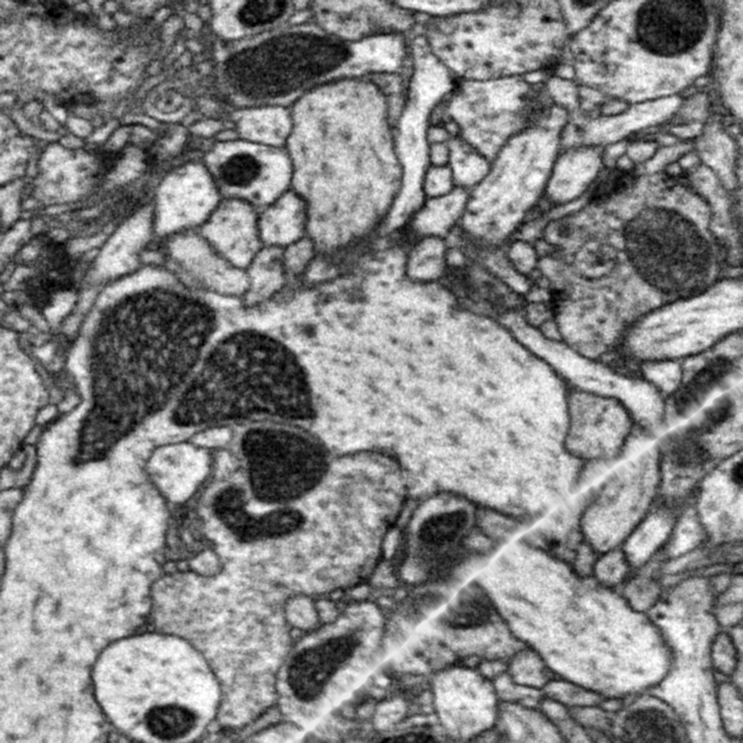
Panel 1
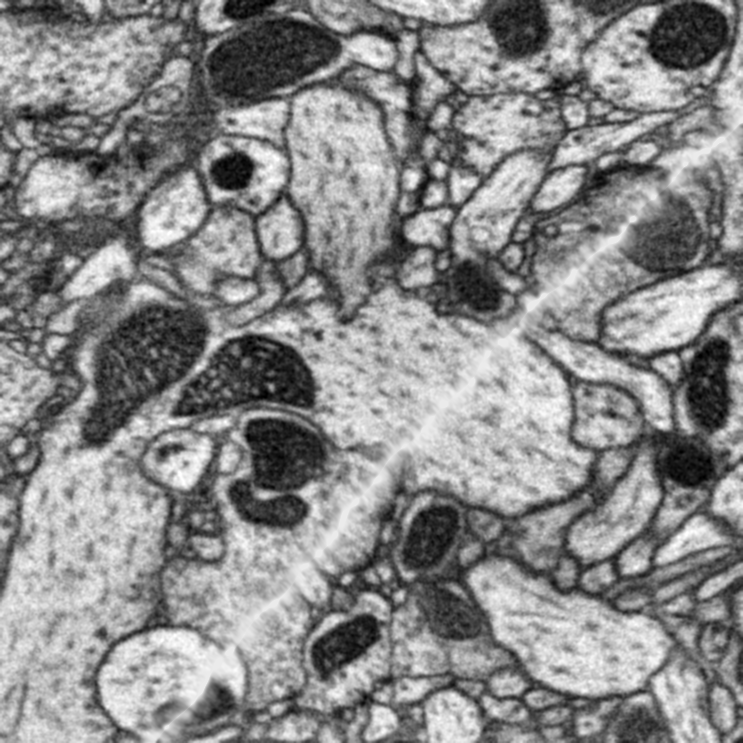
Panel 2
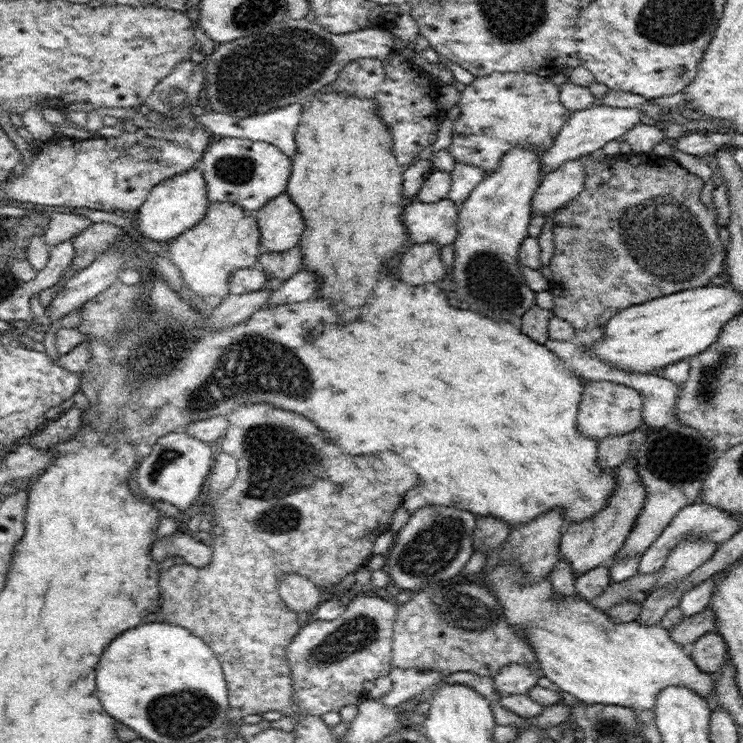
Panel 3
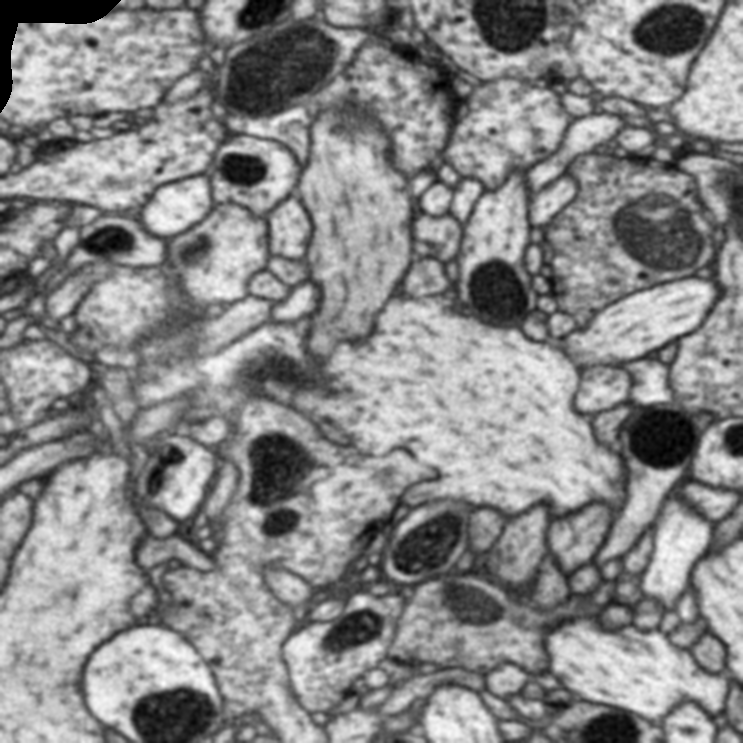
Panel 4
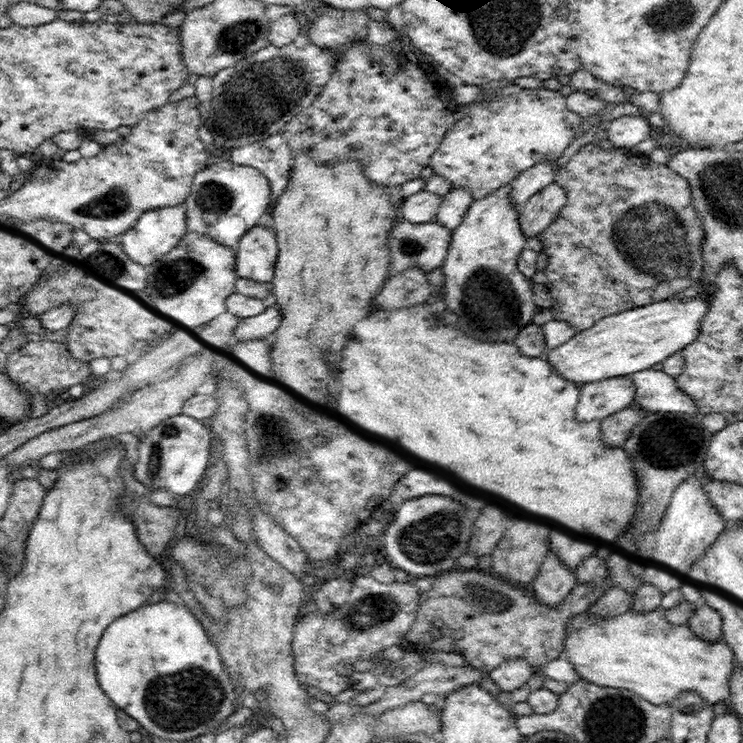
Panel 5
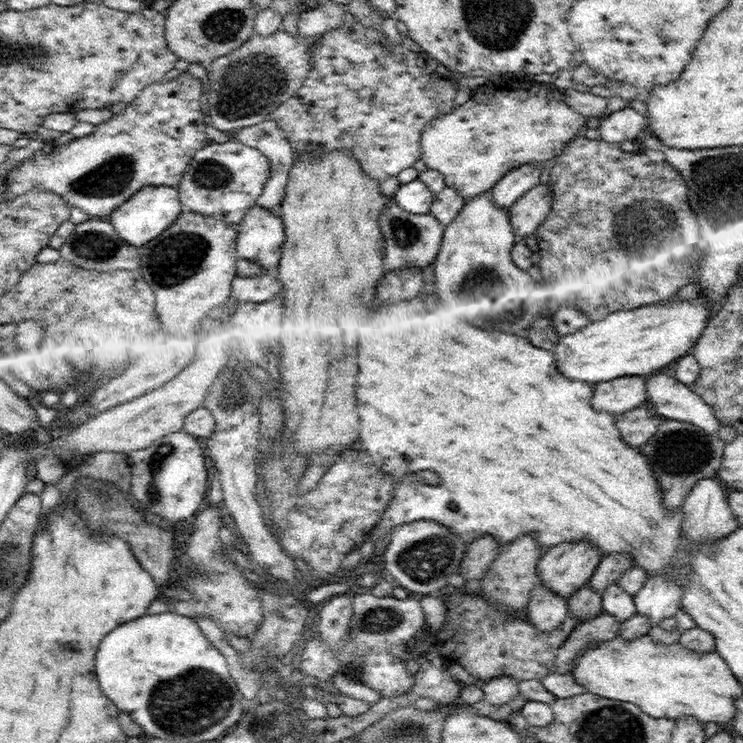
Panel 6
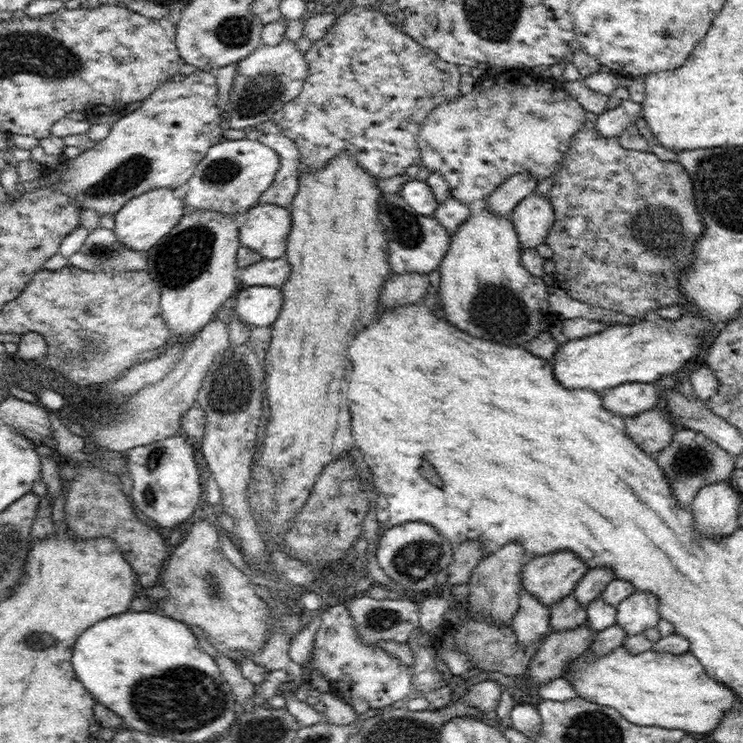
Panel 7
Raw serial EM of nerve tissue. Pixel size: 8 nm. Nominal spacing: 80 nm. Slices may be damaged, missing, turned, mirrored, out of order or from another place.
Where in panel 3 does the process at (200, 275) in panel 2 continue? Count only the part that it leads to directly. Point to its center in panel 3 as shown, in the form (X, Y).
(228, 238)

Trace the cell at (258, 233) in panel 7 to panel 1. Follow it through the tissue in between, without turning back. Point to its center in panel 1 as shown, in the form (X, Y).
(282, 224)

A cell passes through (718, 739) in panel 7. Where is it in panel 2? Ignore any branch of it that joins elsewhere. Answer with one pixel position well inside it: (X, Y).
(729, 666)

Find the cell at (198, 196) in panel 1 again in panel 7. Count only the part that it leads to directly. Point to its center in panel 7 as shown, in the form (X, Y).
(146, 220)

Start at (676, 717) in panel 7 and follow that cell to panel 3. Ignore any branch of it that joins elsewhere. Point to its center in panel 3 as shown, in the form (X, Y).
(627, 664)

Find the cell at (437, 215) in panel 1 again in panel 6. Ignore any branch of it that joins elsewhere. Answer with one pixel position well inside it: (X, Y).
(415, 240)

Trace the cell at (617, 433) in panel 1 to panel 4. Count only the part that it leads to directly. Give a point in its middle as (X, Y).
(601, 387)

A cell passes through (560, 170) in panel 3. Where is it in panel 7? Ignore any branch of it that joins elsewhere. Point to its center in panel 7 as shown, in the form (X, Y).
(533, 219)

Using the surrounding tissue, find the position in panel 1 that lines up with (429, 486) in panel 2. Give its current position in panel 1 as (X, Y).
(432, 498)

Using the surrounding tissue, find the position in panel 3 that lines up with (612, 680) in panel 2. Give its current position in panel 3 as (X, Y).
(617, 688)

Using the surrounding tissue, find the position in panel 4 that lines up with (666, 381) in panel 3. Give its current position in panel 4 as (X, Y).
(654, 363)

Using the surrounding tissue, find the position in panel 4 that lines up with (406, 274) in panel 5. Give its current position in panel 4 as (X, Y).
(422, 269)

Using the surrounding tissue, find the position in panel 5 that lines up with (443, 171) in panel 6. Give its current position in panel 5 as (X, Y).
(448, 181)

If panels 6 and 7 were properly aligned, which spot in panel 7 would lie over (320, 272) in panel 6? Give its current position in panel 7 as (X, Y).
(328, 259)

